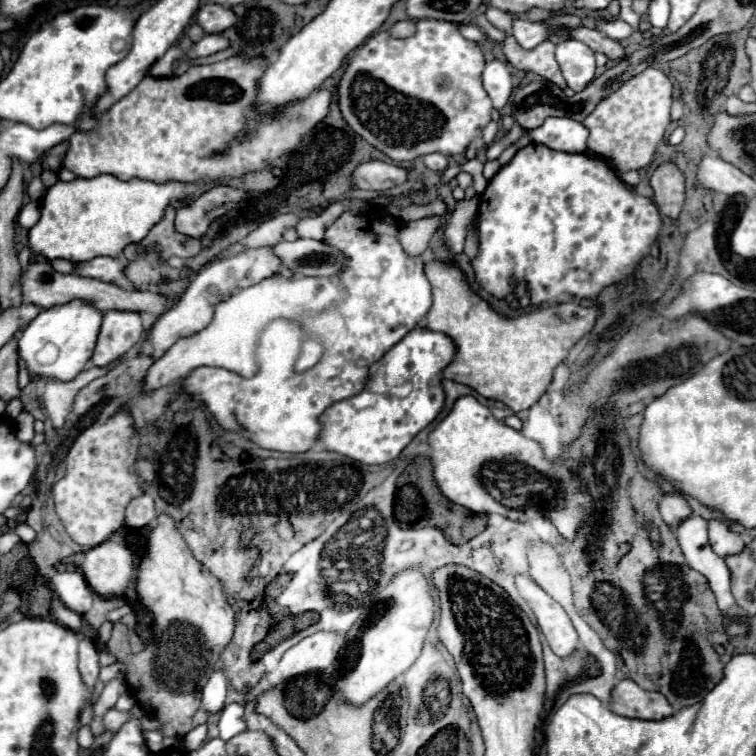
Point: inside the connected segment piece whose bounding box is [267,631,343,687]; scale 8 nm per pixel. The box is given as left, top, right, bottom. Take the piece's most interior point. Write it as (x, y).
(318, 651)

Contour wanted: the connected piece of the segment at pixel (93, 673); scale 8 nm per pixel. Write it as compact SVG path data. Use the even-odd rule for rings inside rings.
M83 637L79 643L79 671L83 675L83 681L87 687L93 687L99 677L99 653L95 649L95 643L89 637Z

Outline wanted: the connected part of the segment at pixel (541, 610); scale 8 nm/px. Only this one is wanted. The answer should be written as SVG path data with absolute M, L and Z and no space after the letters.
M517 577L517 589L521 597L531 605L537 617L537 625L543 631L553 653L559 657L573 655L573 651L577 649L579 637L563 607L527 577Z

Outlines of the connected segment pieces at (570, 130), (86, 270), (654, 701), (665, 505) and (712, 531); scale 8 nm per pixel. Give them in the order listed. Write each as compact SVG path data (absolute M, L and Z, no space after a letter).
M551 117L551 119L545 119L541 127L531 129L527 135L533 143L547 145L549 149L555 149L555 151L585 153L589 131L579 121Z
M95 257L85 263L77 263L75 275L81 277L93 277L105 283L119 285L123 289L133 289L133 283L125 275L125 261L115 259L115 257Z
M623 679L619 685L615 685L611 709L617 715L647 721L659 721L673 715L673 707L661 693L645 691L631 679Z
M665 493L659 499L659 513L669 527L675 527L679 519L685 519L687 515L691 515L691 507L687 505L681 493Z
M719 519L709 521L709 543L711 543L713 551L721 557L735 555L735 551L741 551L745 547L743 537L739 533L731 531L729 525L725 525Z

